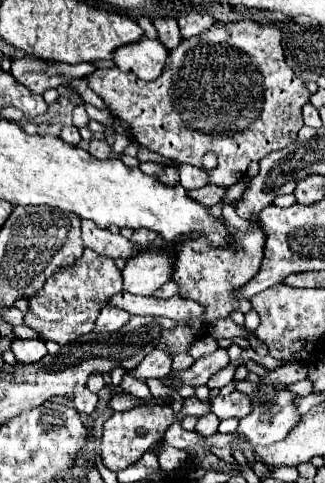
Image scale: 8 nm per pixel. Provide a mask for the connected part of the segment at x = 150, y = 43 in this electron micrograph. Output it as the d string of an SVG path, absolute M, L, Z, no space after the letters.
M140 38L140 42L120 46L112 54L112 60L120 70L136 74L142 80L158 78L164 70L166 58L168 50L158 40L150 38Z

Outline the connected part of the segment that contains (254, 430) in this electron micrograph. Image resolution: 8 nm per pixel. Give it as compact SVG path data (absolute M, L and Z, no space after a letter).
M260 384L260 392L252 396L254 398L254 410L252 414L248 414L246 418L240 420L238 424L238 434L240 438L234 440L232 450L242 450L242 440L250 442L250 446L270 446L274 442L280 442L286 438L286 434L294 428L296 420L300 420L300 414L294 406L294 394L290 394L286 388L272 388L272 386L262 386Z

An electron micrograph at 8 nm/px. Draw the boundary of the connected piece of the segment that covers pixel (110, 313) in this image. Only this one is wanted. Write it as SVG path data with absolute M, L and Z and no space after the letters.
M104 306L98 322L96 322L96 330L104 330L104 332L116 332L120 330L126 322L130 320L130 314L126 310L120 310L116 306Z

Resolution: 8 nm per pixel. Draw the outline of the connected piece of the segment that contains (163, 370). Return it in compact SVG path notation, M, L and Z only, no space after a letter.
M152 350L140 364L136 370L132 370L130 374L138 380L148 380L148 378L164 378L172 372L172 354L164 352L164 350Z

